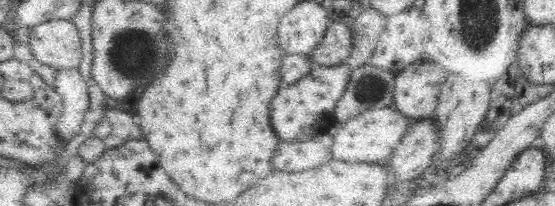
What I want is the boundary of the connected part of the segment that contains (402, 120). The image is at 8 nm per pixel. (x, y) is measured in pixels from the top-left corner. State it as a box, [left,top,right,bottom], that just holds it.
[331,105,414,164]

